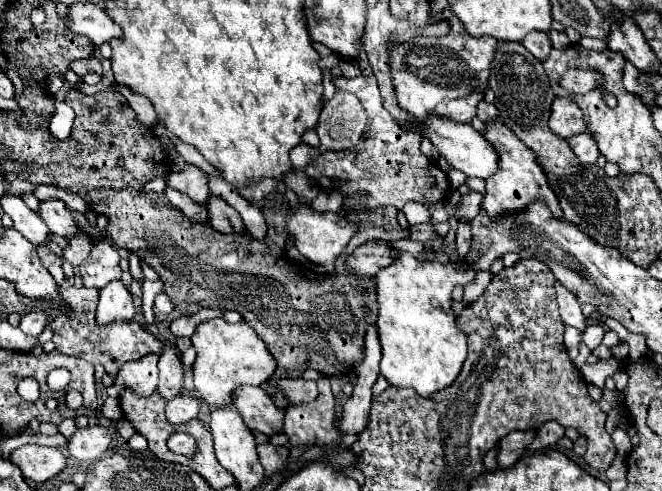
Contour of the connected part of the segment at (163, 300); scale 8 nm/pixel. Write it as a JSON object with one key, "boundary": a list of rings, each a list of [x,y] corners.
{"boundary":[[[159,293],[155,297],[155,313],[159,313],[161,317],[167,317],[167,315],[171,315],[171,311],[173,311],[171,299],[165,293]]]}

